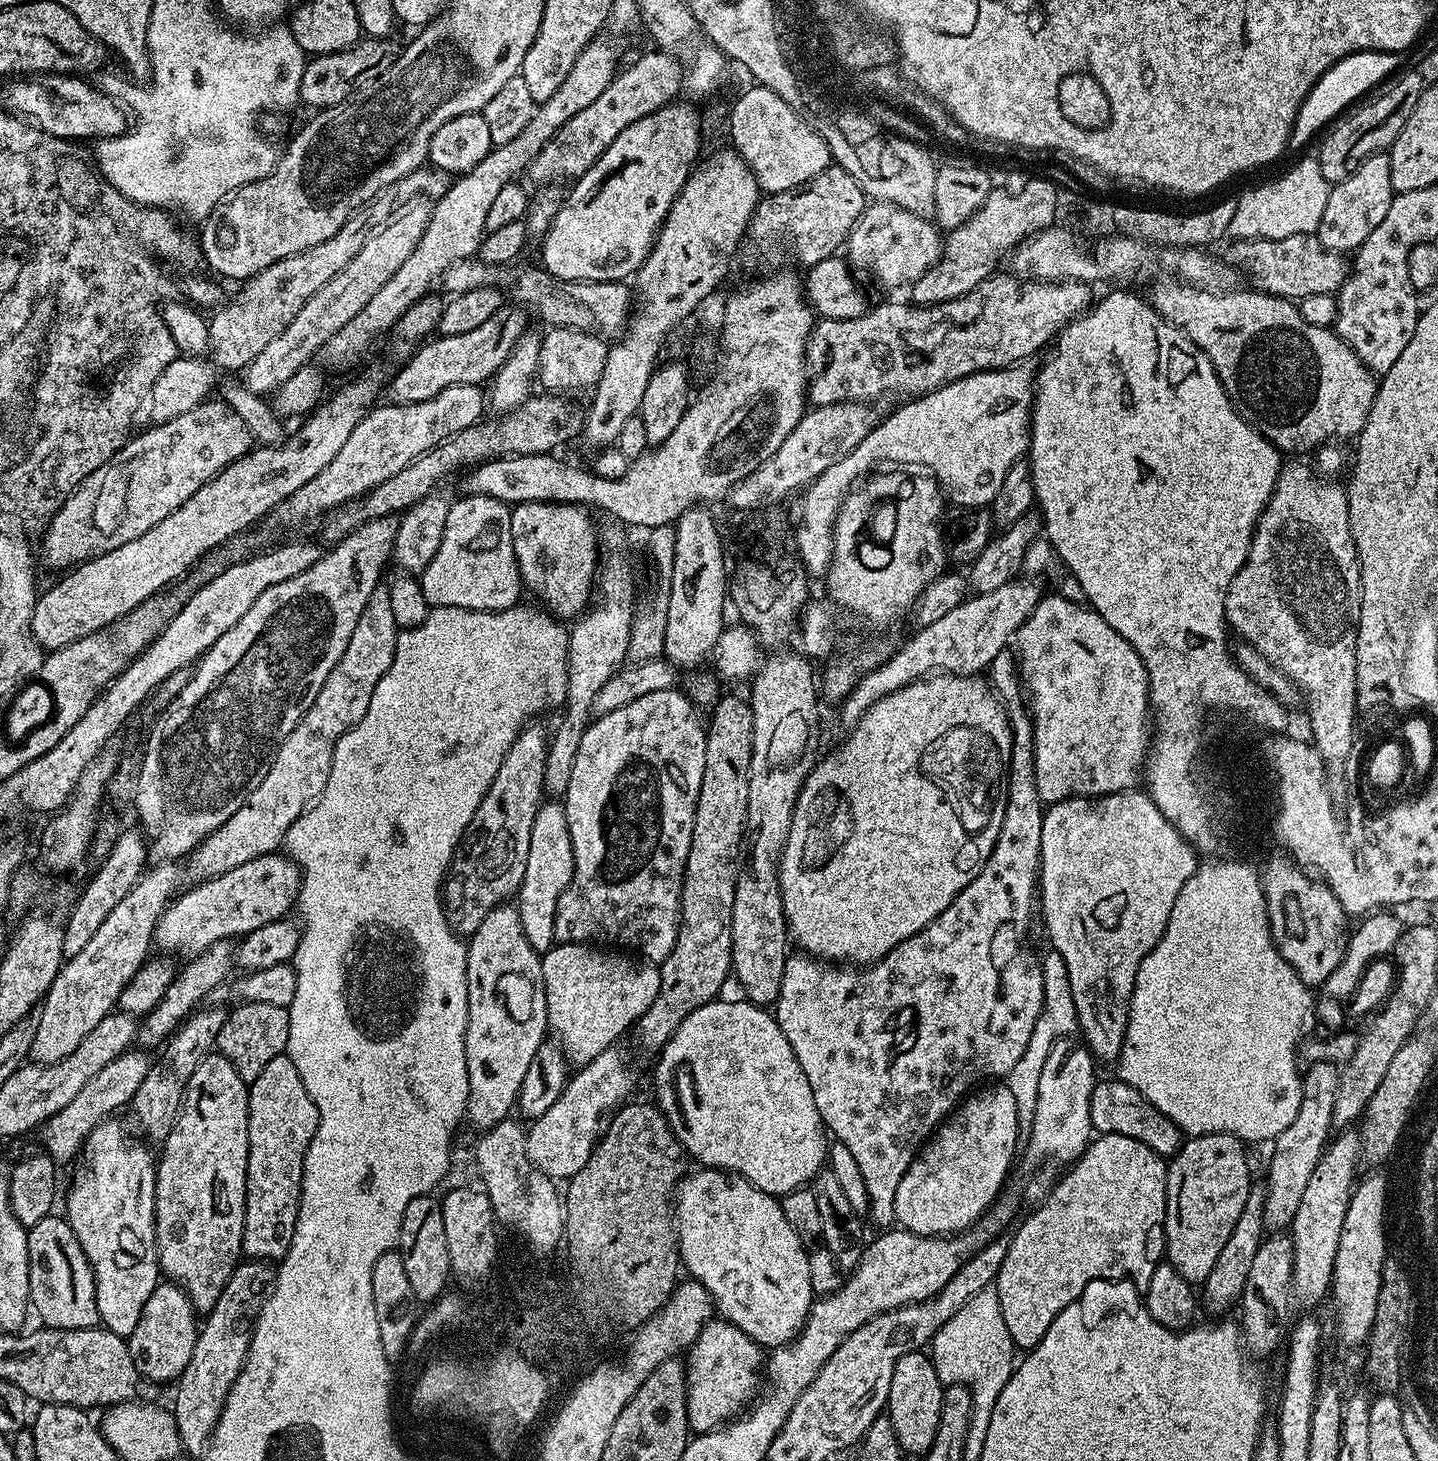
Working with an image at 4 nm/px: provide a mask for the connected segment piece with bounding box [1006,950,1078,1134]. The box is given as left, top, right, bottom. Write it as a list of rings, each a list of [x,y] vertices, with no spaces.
[[[1048,950],[1044,960],[1039,965],[1042,970],[1042,986],[1044,987],[1044,1001],[1042,1014],[1038,1014],[1038,1022],[1034,1026],[1034,1034],[1030,1034],[1030,1043],[1026,1046],[1022,1058],[1018,1058],[1014,1070],[1006,1077],[1006,1086],[1010,1094],[1014,1094],[1014,1102],[1018,1106],[1020,1131],[1027,1134],[1034,1126],[1034,1114],[1038,1106],[1038,1074],[1042,1074],[1042,1066],[1046,1063],[1046,1054],[1050,1054],[1052,1045],[1058,1040],[1071,1037],[1077,1031],[1074,998],[1070,994],[1070,982],[1066,974],[1066,962],[1055,950]]]

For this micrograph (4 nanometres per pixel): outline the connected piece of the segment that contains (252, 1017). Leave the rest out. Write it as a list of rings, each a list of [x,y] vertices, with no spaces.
[[[270,1002],[241,1003],[240,1008],[229,1011],[224,1018],[222,1030],[218,1030],[216,1048],[219,1055],[226,1057],[238,1070],[245,1082],[251,1082],[262,1074],[262,1069],[270,1058],[281,1055],[288,1046],[288,1010],[282,1006],[270,1006]]]

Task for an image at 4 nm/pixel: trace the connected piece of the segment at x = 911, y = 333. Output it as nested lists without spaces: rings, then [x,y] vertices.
[[[993,274],[984,279],[970,294],[962,298],[954,298],[950,302],[941,304],[930,304],[927,306],[913,306],[911,303],[905,304],[880,304],[877,308],[869,307],[864,315],[858,318],[846,318],[845,320],[825,320],[823,318],[815,321],[812,333],[808,336],[808,349],[805,350],[808,359],[808,391],[807,399],[816,406],[830,406],[831,404],[841,404],[842,402],[856,402],[857,404],[868,404],[876,402],[879,396],[904,396],[900,398],[915,398],[924,396],[928,392],[934,392],[937,388],[946,386],[963,376],[969,376],[975,372],[989,372],[995,368],[1011,368],[1013,364],[1027,361],[1028,356],[1032,356],[1040,347],[1051,345],[1061,330],[1066,327],[1071,320],[1078,316],[1083,316],[1093,303],[1093,289],[1080,280],[1022,280],[1019,276],[1011,274]]]

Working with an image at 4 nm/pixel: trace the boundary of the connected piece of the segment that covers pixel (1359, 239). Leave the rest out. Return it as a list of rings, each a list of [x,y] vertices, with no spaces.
[[[1387,155],[1368,156],[1342,182],[1329,187],[1326,210],[1322,210],[1322,222],[1316,227],[1314,235],[1331,252],[1355,253],[1362,246],[1362,242],[1370,238],[1374,226],[1378,226],[1378,222],[1386,218],[1386,210],[1390,210],[1393,195]]]

